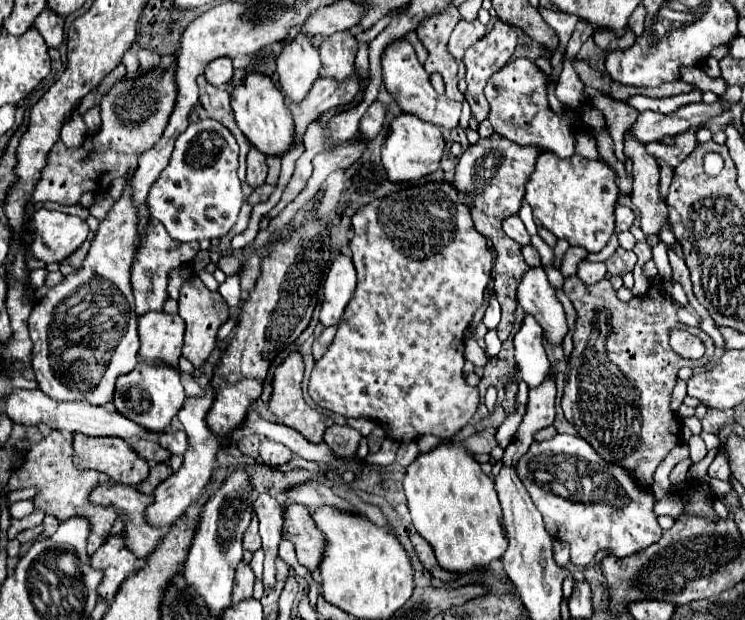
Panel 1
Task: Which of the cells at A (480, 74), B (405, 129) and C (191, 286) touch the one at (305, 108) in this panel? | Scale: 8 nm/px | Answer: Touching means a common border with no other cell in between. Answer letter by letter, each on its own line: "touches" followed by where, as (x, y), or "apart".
A: apart
B: apart
C: apart

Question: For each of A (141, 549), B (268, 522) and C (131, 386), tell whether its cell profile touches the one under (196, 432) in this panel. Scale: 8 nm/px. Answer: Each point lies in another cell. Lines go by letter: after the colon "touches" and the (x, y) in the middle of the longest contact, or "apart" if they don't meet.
A: touches (146, 517)
B: apart
C: touches (181, 406)

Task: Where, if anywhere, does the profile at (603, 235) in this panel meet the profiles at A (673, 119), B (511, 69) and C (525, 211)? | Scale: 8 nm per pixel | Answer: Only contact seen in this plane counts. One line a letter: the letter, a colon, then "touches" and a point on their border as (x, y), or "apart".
A: apart
B: touches (557, 154)
C: touches (531, 211)

